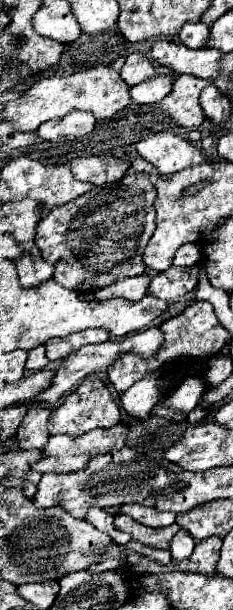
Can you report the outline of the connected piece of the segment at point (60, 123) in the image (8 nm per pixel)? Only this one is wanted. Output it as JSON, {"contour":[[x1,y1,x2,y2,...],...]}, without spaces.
{"contour":[[72,111,60,119,50,119,38,127,38,135,46,141,62,143,62,141,74,141,90,133,96,125,96,119,92,113,86,111]]}

